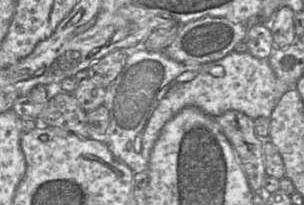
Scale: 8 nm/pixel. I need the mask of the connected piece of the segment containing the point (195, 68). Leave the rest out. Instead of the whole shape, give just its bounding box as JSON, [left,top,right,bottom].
[104,47,288,174]

